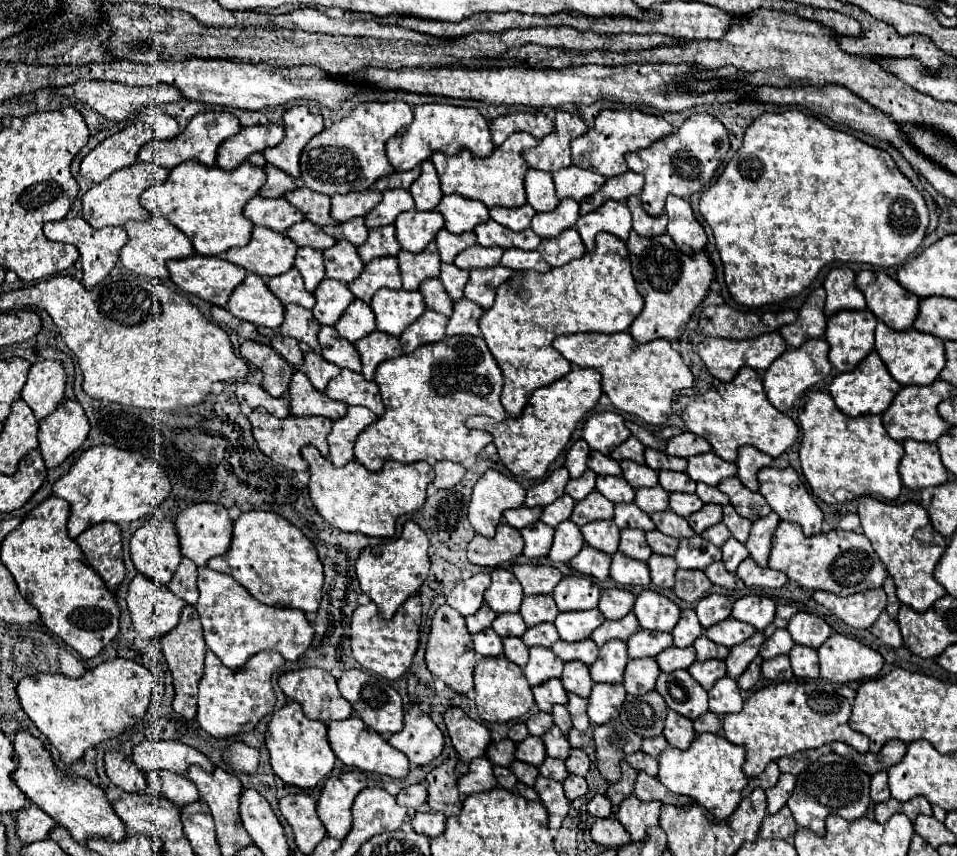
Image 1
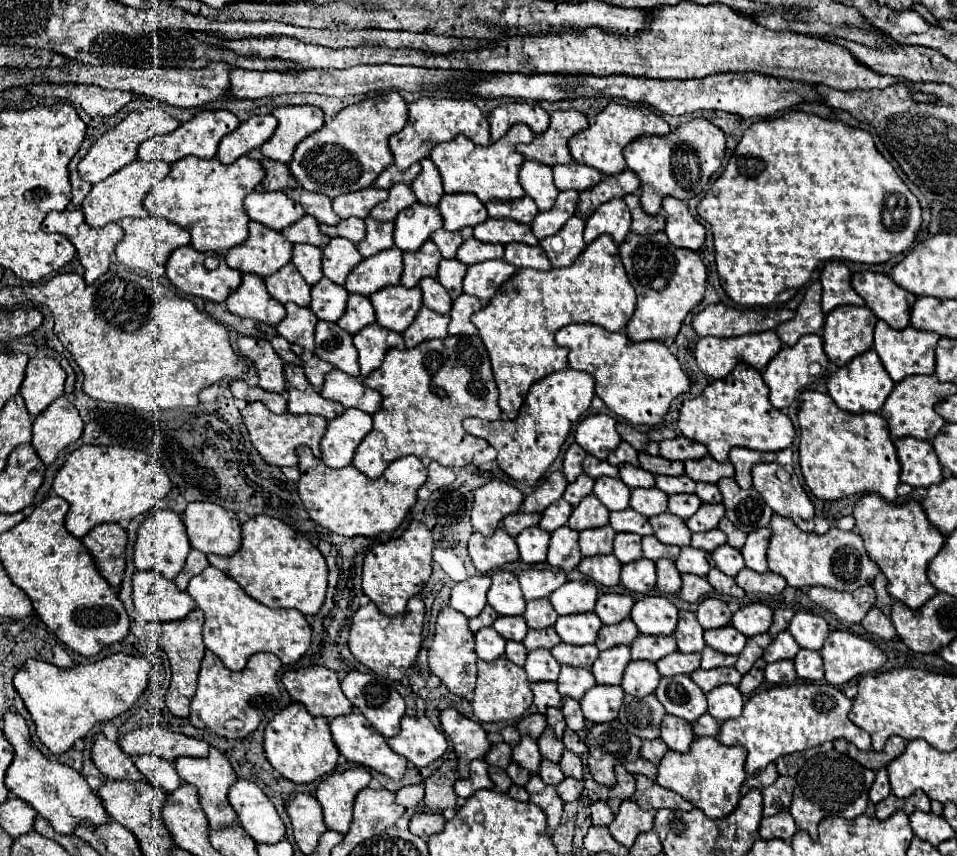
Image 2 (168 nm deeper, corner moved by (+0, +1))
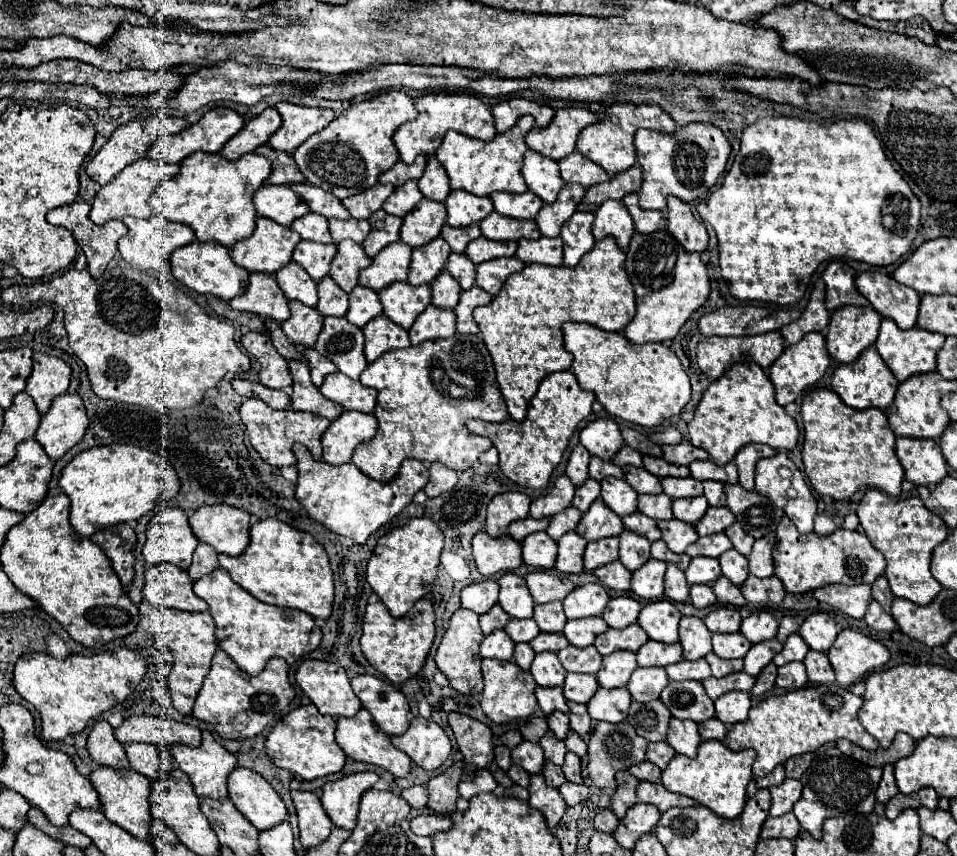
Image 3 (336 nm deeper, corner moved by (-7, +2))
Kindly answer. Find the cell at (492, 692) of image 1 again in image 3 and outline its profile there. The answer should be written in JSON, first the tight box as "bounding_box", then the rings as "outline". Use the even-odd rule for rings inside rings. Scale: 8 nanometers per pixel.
{"bounding_box":[480,659,538,725],"outline":[[[482,659],[482,677],[484,677],[484,691],[482,691],[480,705],[490,721],[502,725],[502,723],[510,723],[510,721],[532,715],[532,711],[536,709],[538,703],[536,703],[536,695],[534,695],[536,681],[532,679],[532,675],[528,671],[518,669],[518,665],[514,665],[514,661]]]}

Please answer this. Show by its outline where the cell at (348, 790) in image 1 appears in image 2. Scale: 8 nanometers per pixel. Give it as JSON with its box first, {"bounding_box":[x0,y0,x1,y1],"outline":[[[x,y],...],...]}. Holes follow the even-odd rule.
{"bounding_box":[317,766,371,834],"outline":[[[353,766],[345,772],[333,772],[325,778],[317,788],[317,800],[323,808],[323,818],[329,830],[347,834],[351,826],[353,814],[353,800],[359,790],[363,790],[371,780],[371,774],[361,768]]]}

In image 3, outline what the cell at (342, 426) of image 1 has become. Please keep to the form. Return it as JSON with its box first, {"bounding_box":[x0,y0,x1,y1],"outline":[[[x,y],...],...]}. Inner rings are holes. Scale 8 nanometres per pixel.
{"bounding_box":[322,411,376,465],"outline":[[[344,411],[322,435],[324,461],[330,465],[342,465],[352,459],[354,449],[374,437],[376,417],[360,411]]]}

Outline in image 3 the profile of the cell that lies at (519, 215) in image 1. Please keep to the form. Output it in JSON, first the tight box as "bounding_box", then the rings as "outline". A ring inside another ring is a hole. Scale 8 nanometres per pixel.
{"bounding_box":[490,191,544,219],"outline":[[[500,191],[500,193],[492,193],[490,199],[498,213],[514,217],[514,219],[534,219],[544,205],[544,201],[532,191],[524,191],[524,193]]]}

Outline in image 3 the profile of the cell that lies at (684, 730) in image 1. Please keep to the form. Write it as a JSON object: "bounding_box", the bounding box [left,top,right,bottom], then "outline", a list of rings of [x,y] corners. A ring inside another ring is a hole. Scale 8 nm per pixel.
{"bounding_box":[668,719,700,757],"outline":[[[672,719],[670,729],[668,729],[668,745],[686,757],[694,757],[696,749],[700,745],[700,735],[698,735],[698,725],[694,721],[680,721]]]}

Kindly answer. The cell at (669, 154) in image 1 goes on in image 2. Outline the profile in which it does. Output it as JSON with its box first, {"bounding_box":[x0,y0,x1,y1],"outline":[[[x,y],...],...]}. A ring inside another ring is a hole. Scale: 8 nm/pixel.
{"bounding_box":[625,118,725,214],"outline":[[[707,118],[681,124],[667,136],[643,136],[625,148],[627,168],[641,180],[641,206],[647,214],[657,214],[665,196],[689,200],[707,190],[709,178],[725,156],[725,134]]]}

